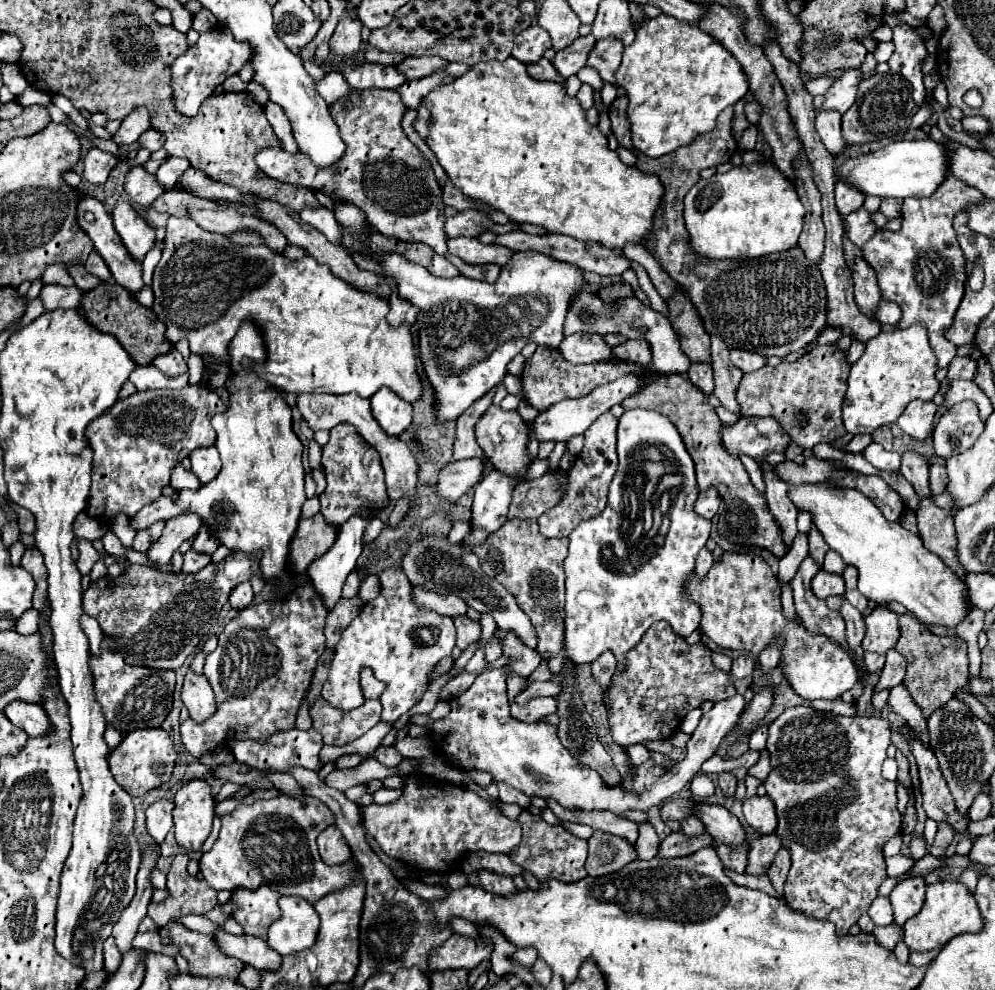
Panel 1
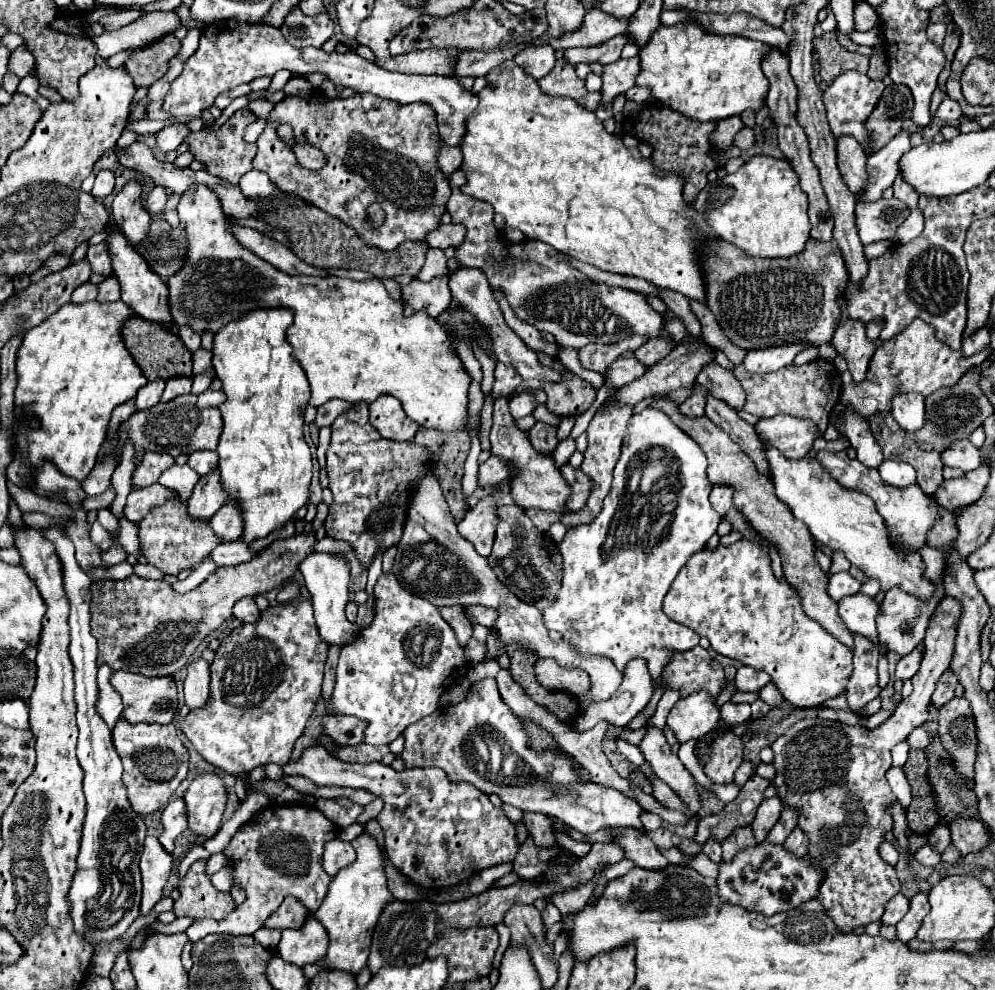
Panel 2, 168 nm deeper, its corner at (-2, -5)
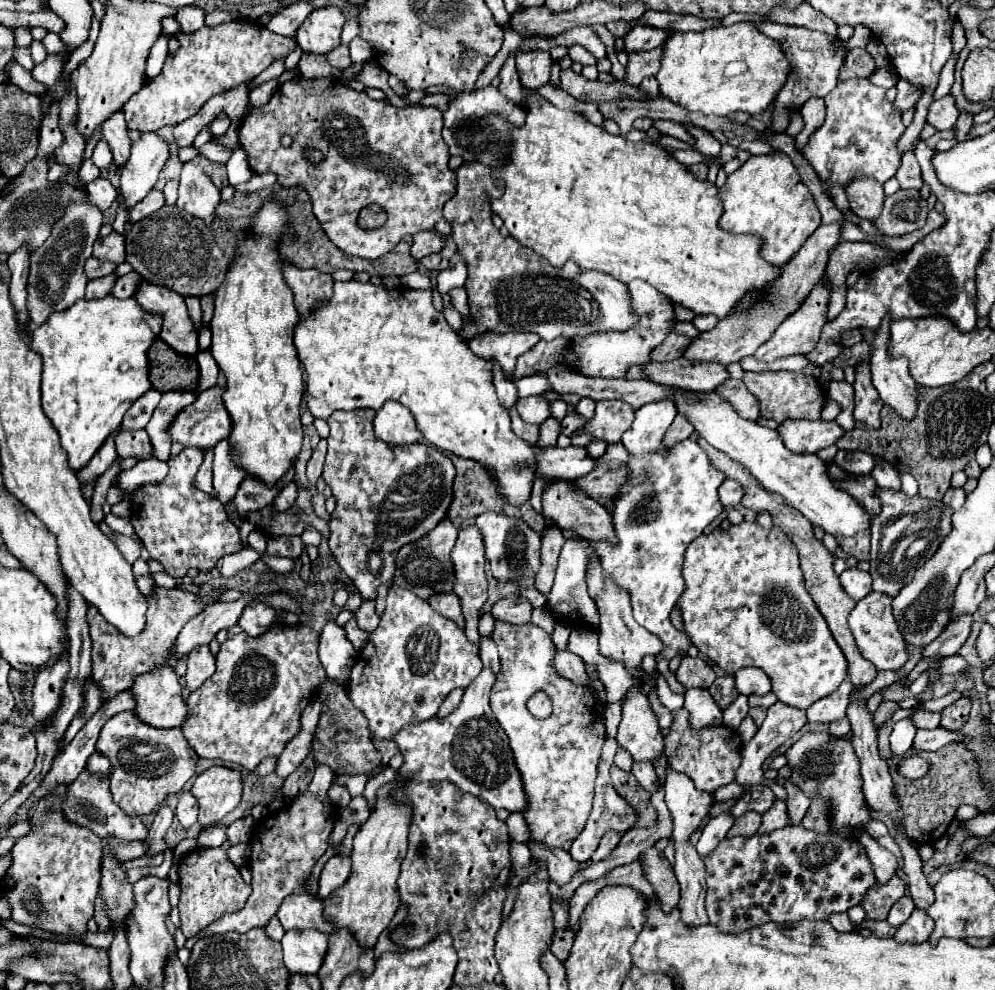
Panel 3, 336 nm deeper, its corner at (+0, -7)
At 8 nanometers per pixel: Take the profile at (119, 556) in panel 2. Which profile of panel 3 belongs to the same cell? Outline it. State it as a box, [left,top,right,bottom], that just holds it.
[113,532,139,564]

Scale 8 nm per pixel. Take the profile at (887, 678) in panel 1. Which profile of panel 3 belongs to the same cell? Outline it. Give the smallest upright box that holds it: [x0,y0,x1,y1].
[923,616,973,658]

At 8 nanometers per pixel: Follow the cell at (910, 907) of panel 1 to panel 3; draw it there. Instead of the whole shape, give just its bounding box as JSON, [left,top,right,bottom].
[895,908,933,944]

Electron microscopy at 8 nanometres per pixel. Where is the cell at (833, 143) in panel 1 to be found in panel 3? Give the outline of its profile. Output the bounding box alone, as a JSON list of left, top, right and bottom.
[845,176,883,220]

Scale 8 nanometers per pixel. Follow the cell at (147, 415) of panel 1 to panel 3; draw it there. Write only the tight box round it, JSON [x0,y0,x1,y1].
[169,386,231,448]

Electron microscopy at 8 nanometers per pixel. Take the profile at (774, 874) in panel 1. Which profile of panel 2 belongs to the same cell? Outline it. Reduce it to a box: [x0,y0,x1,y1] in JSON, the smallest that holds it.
[785,828,809,856]

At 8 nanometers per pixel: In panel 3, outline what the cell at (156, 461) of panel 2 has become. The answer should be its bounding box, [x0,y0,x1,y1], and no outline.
[115,430,155,460]

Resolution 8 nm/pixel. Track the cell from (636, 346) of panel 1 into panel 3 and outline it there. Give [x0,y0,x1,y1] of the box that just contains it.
[651,332,691,362]

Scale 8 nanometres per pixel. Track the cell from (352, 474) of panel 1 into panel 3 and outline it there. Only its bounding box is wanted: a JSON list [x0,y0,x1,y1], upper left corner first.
[323,408,455,600]

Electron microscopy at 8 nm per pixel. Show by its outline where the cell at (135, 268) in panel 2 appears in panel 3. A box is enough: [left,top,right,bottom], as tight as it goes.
[133,280,197,356]

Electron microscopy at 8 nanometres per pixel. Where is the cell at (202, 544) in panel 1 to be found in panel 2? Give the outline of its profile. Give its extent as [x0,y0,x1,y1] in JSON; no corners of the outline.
[209,500,241,542]

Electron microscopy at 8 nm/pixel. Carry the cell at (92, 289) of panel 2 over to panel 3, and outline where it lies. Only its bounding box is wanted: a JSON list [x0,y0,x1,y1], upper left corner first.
[85,276,115,300]

